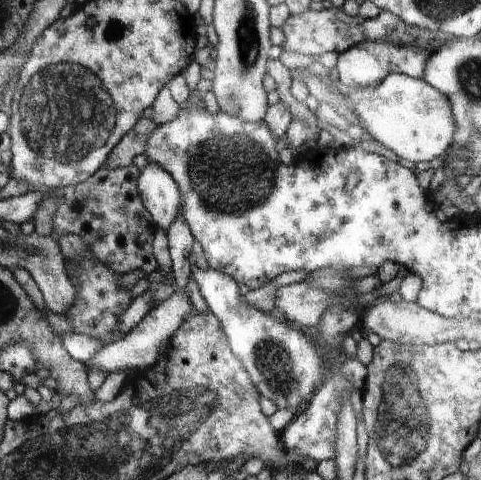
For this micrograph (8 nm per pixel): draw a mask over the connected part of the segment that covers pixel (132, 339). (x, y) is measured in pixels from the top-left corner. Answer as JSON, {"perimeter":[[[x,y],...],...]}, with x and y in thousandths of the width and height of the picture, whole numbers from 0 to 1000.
{"perimeter":[[[368,608],[349,617],[341,629],[324,633],[314,646],[291,667],[291,675],[283,683],[274,683],[258,704],[245,704],[229,717],[220,717],[216,725],[200,729],[187,746],[185,767],[191,771],[208,771],[225,779],[256,771],[289,771],[301,773],[316,767],[328,750],[333,731],[328,725],[337,715],[349,715],[353,704],[362,700],[366,688],[378,679],[376,671],[389,667],[391,654],[399,644],[399,627],[389,610]]]}

